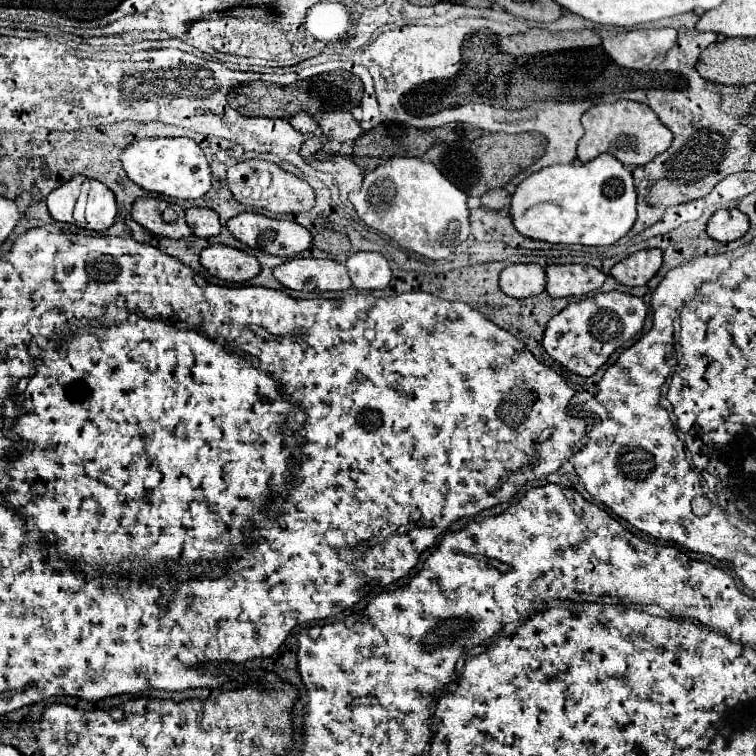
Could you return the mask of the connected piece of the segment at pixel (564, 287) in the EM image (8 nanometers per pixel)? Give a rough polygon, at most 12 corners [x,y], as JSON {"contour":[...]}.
{"contour":[[585,264],[547,266],[549,296],[599,290],[605,274]]}

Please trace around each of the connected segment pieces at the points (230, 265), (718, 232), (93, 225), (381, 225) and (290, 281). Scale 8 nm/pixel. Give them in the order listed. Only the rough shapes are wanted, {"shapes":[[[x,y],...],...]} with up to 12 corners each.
{"shapes":[[[213,244],[201,252],[211,276],[251,280],[261,270],[253,254]],[[717,210],[707,234],[719,242],[739,240],[749,216]],[[91,180],[87,226],[105,232],[117,214],[115,194]],[[389,158],[349,200],[403,250],[449,258],[467,194],[435,164]],[[291,258],[273,270],[285,288],[347,290],[337,260]]]}

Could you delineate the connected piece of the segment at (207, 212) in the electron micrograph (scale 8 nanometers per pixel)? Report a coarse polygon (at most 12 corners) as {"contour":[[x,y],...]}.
{"contour":[[189,208],[185,220],[195,236],[217,236],[219,214]]}

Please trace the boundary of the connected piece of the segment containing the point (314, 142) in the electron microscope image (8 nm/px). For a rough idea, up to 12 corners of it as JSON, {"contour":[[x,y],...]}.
{"contour":[[317,134],[307,138],[301,146],[301,156],[321,150],[321,138]]}

